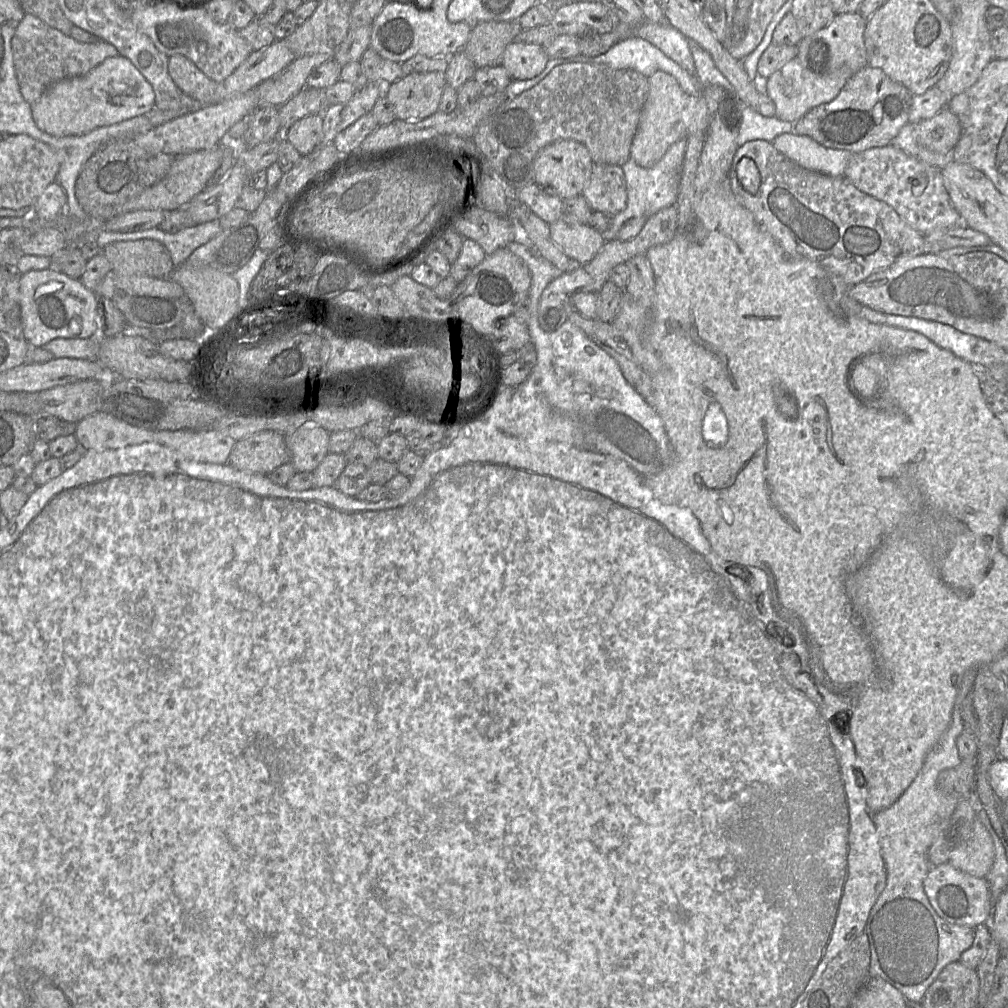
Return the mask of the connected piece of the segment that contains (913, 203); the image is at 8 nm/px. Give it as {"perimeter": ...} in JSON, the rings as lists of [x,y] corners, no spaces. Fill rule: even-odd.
{"perimeter":[[[889,143],[853,153],[845,176],[860,191],[890,205],[910,227],[928,234],[937,229],[962,225],[944,186],[943,167],[921,161]]]}

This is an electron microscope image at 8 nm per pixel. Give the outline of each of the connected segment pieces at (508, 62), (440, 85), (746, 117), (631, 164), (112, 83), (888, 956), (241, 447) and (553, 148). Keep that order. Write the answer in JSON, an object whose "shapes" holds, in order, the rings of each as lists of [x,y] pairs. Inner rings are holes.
{"shapes":[[[[513,41],[504,51],[502,66],[513,80],[527,80],[539,75],[548,60],[549,57],[542,46]]],[[[412,73],[385,85],[384,94],[394,107],[398,120],[422,120],[439,111],[447,85],[445,73]]],[[[746,106],[737,137],[737,145],[743,146],[753,140],[772,142],[777,136],[792,133],[794,123],[778,119],[776,116],[763,116],[752,107]]],[[[686,138],[680,139],[672,144],[664,156],[652,167],[639,166],[632,158],[622,165],[626,178],[627,205],[625,209],[611,217],[609,228],[601,235],[604,240],[617,239],[622,225],[633,217],[650,217],[663,208],[676,204],[680,188],[681,173],[687,146]]],[[[121,55],[109,57],[87,74],[63,79],[48,88],[40,99],[31,105],[37,127],[55,136],[83,135],[96,128],[148,114],[155,105],[151,84]]],[[[954,703],[950,724],[939,741],[927,753],[917,776],[903,794],[888,808],[873,814],[881,854],[886,869],[886,886],[869,913],[864,929],[871,949],[870,977],[880,977],[897,988],[907,1000],[922,1002],[925,992],[949,963],[960,960],[961,954],[974,941],[975,929],[959,925],[942,918],[932,907],[924,891],[923,883],[930,868],[928,849],[940,834],[948,832],[951,817],[960,797],[951,797],[940,792],[936,785],[938,775],[946,769],[958,766],[962,759],[957,749],[957,738],[963,732],[963,721],[959,706]]],[[[261,431],[236,441],[227,463],[240,470],[269,474],[289,461],[285,437],[275,431]]],[[[557,140],[543,147],[534,158],[535,182],[539,186],[550,186],[559,197],[567,199],[583,190],[589,181],[593,161],[587,147],[575,140]]]]}

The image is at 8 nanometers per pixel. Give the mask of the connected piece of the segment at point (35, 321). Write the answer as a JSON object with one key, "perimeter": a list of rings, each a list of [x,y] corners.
{"perimeter":[[[53,269],[29,271],[20,275],[19,304],[25,340],[30,347],[42,347],[56,338],[98,337],[99,296],[73,279]]]}

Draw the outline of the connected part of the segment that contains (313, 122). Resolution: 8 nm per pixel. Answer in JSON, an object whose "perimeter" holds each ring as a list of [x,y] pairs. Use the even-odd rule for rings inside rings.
{"perimeter":[[[322,114],[303,117],[283,132],[284,137],[303,156],[310,154],[316,148],[323,128]]]}

